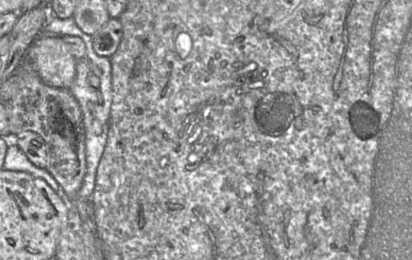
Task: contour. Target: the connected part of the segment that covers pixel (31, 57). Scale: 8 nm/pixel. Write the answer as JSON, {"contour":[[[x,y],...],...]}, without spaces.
{"contour":[[[40,34],[28,48],[23,63],[51,87],[69,89],[76,74],[76,59],[61,36]]]}

